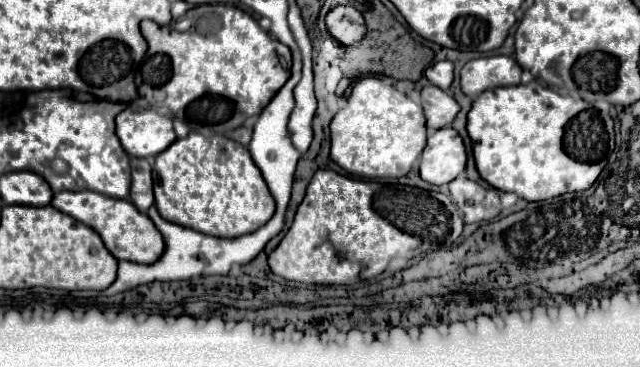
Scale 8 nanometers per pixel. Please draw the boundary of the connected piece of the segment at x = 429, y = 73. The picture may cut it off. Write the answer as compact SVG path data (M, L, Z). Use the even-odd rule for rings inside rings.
M447 60L437 62L437 64L433 64L433 66L429 66L425 70L425 76L427 76L427 80L431 84L435 84L435 86L439 86L443 90L449 90L449 86L453 82L453 64L447 62Z

